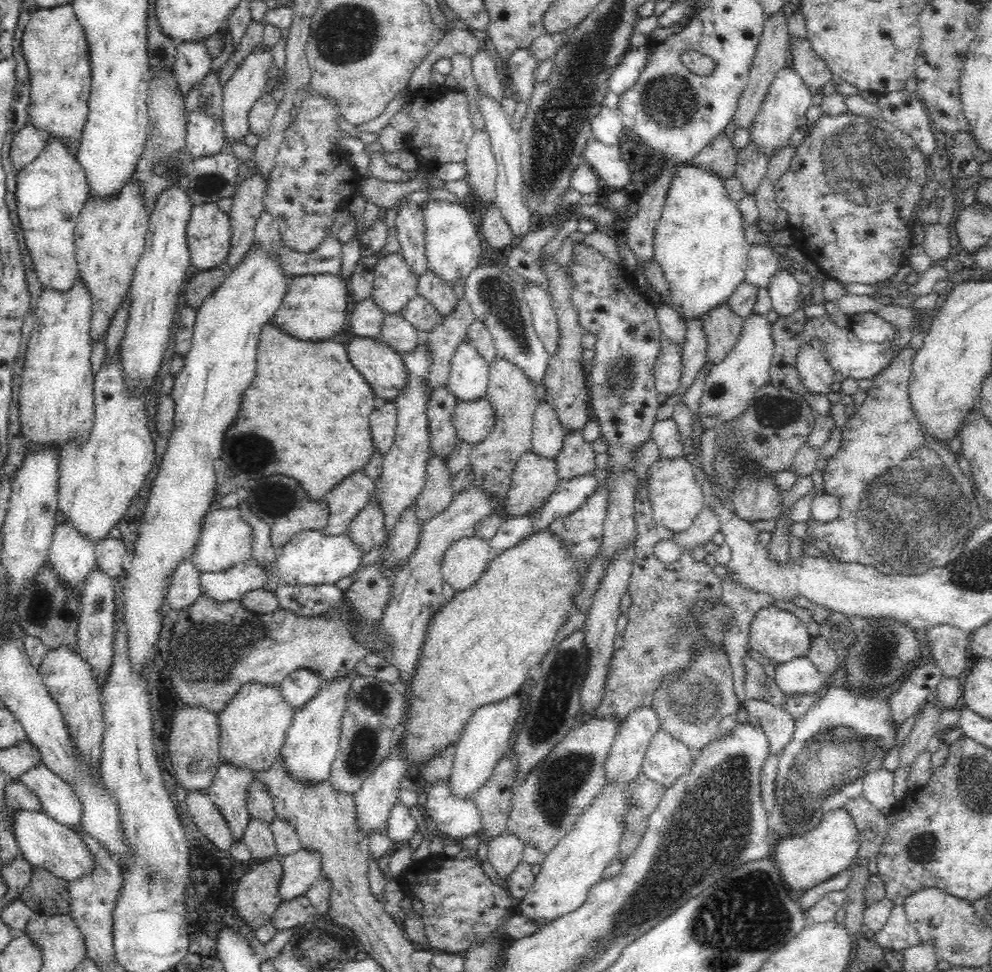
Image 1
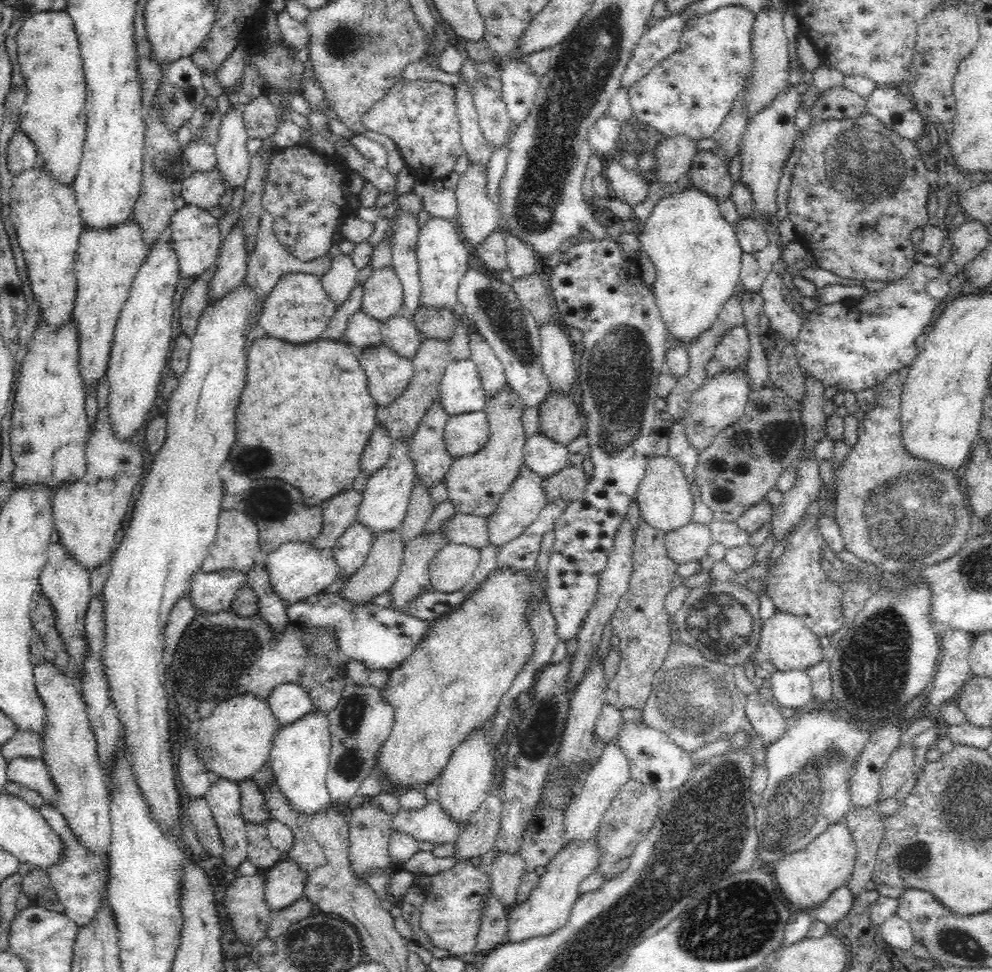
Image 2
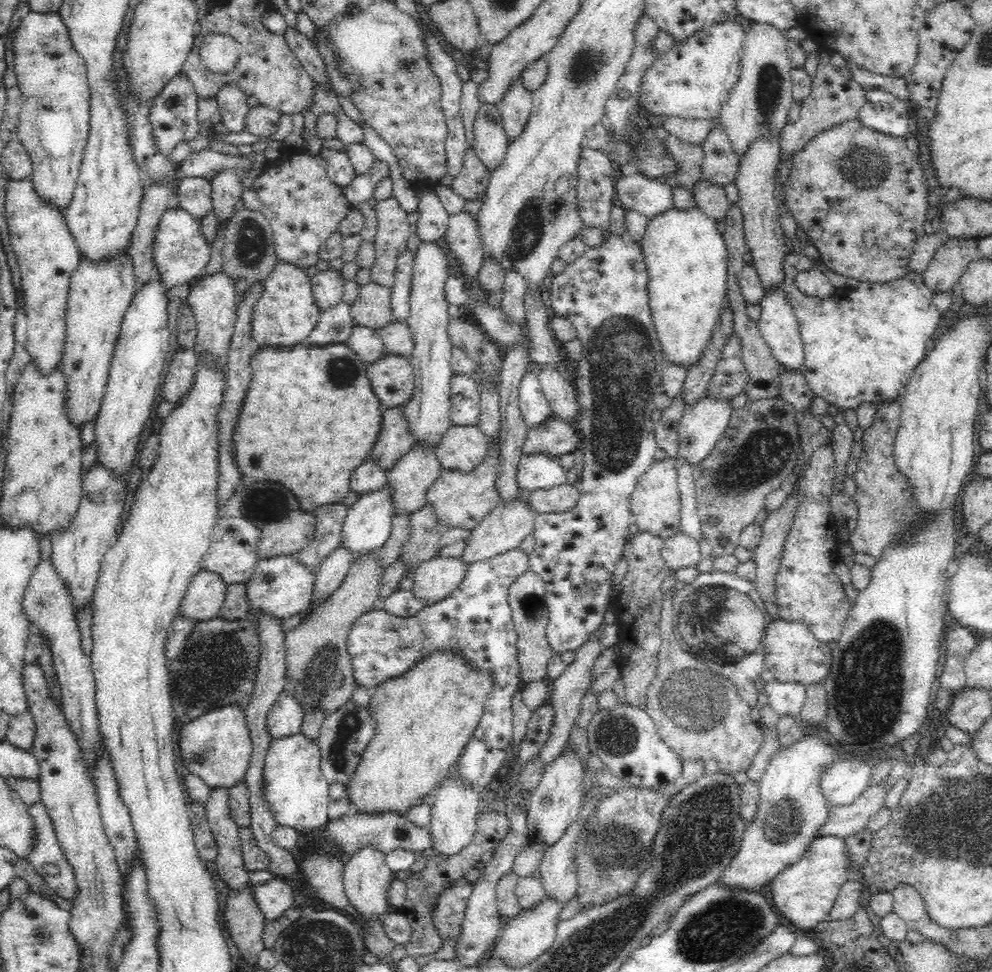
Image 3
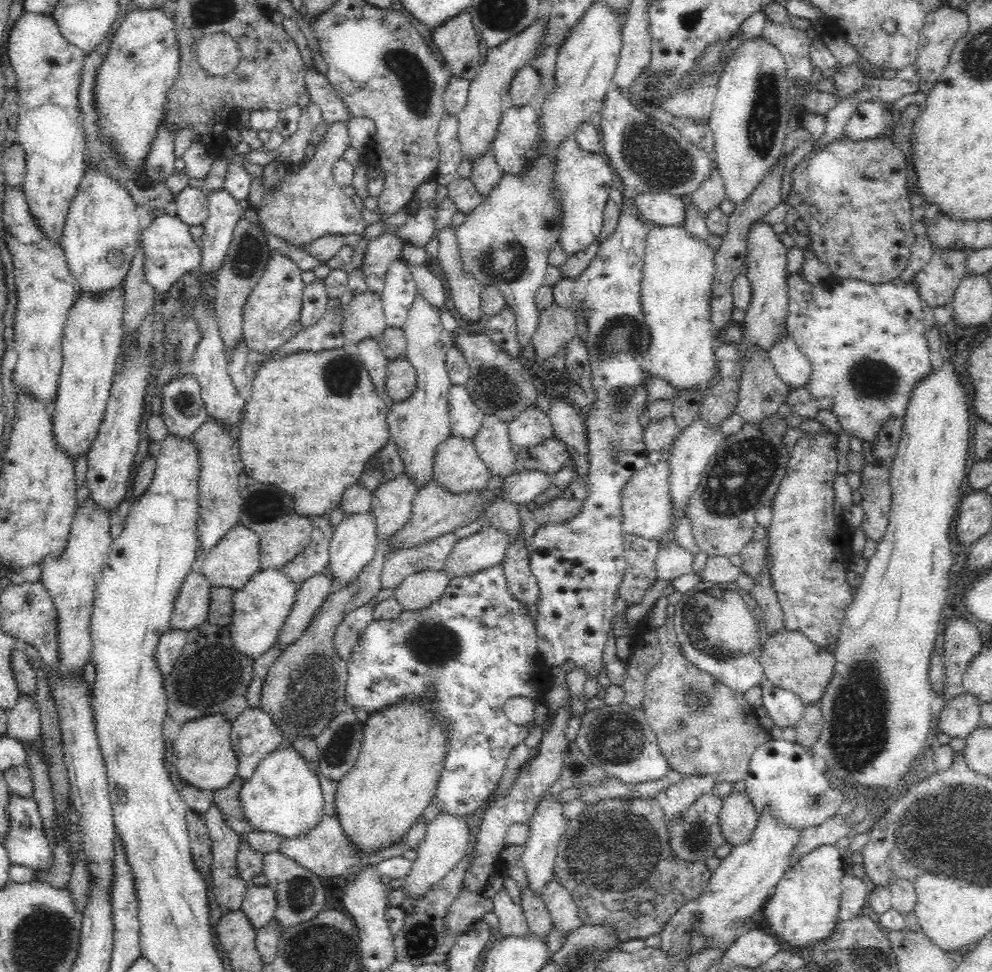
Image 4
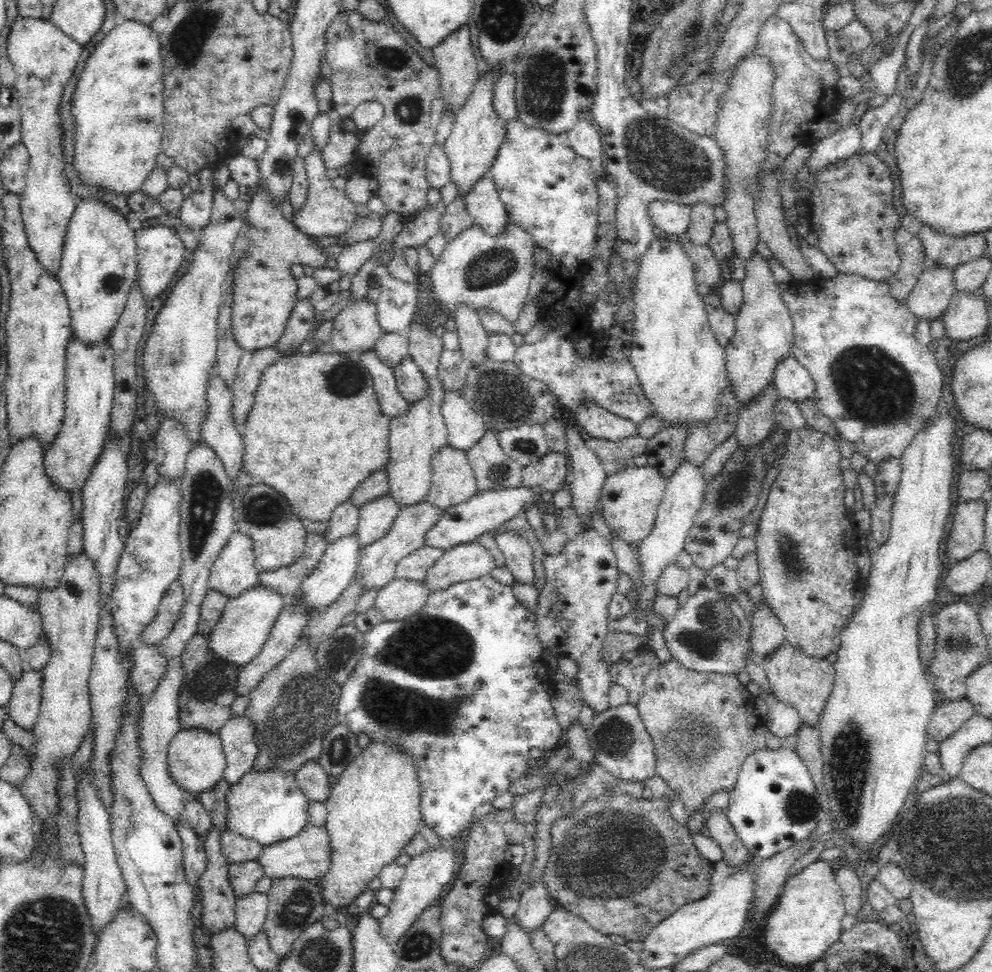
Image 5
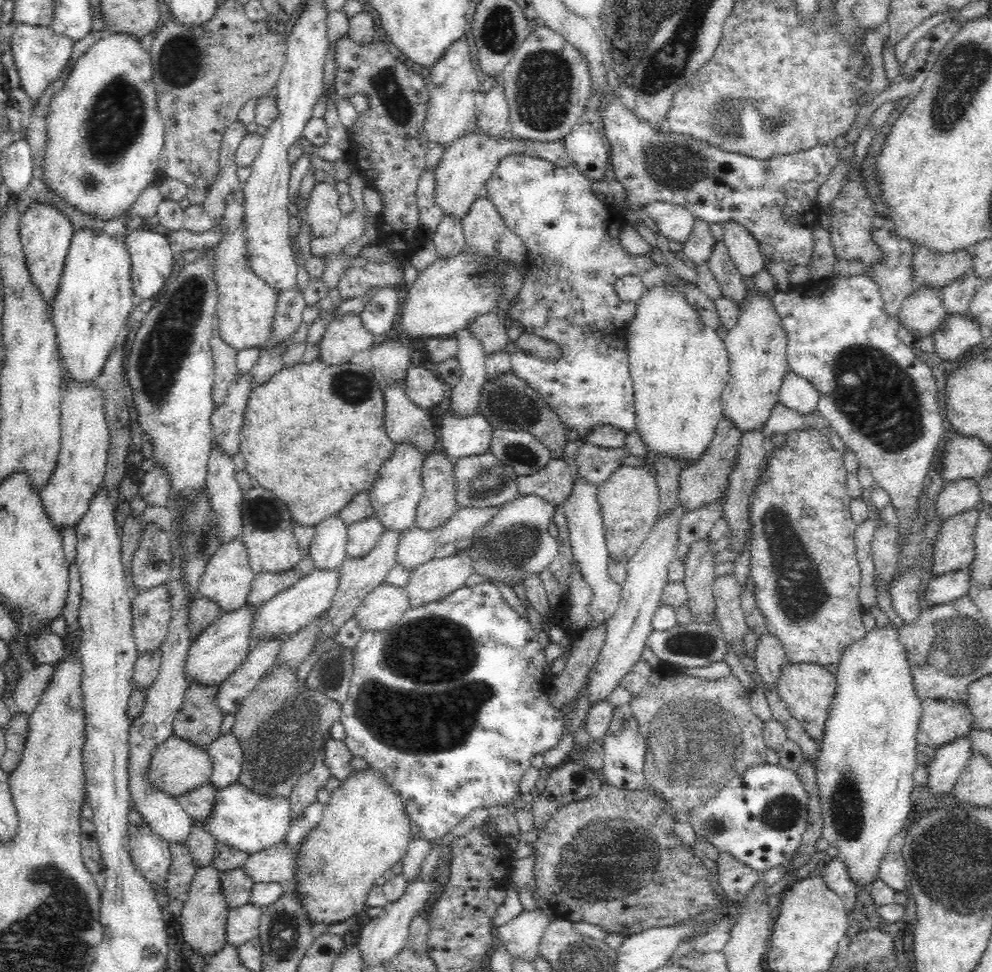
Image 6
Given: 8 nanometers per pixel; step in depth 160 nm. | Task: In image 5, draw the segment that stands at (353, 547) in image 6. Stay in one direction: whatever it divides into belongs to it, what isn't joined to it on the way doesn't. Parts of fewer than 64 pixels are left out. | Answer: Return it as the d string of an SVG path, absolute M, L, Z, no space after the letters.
M388 493L378 496L359 508L359 525L356 529L362 547L372 544L390 530L394 519L402 510L399 502Z

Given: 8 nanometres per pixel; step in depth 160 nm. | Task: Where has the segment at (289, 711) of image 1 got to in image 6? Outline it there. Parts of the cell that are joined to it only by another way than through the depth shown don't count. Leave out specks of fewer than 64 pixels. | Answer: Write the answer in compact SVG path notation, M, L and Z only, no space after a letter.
M174 735L163 744L158 745L154 756L152 756L150 767L152 767L150 781L158 789L162 789L168 795L176 797L210 783L212 772L214 772L214 763L212 763L210 755L208 755L206 746L198 746L192 741Z

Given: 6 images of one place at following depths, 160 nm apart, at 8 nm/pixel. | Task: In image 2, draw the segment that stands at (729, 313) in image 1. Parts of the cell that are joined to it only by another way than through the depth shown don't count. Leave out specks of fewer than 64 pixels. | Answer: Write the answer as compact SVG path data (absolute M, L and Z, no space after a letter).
M744 325L730 328L716 344L714 356L708 362L707 376L716 376L722 370L740 370L746 366L751 345Z

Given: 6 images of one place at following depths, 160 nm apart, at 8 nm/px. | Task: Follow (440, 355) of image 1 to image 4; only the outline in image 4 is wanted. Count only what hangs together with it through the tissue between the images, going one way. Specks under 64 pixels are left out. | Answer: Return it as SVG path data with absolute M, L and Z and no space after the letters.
M390 435L388 442L368 460L366 470L362 472L359 482L370 490L376 490L382 482L394 480L404 472L404 463L399 455L397 444Z

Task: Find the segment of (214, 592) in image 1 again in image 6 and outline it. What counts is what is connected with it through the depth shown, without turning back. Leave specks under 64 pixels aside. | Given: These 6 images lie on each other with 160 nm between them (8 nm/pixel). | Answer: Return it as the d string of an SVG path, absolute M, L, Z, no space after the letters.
M158 585L131 596L131 623L139 654L161 646L167 637L171 616L171 596L165 585Z

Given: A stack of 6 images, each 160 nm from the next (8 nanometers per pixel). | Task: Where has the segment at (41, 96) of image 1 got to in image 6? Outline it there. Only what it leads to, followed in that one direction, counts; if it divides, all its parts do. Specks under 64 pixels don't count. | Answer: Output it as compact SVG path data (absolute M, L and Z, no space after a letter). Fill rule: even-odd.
M18 23L14 24L11 51L20 77L21 87L30 97L32 106L35 106L40 95L60 78L63 70L70 62L73 40L67 36L56 34L50 25L38 26L37 24ZM34 200L19 215L18 229L28 271L30 271L29 275L32 277L32 283L36 285L48 303L53 303L54 296L58 292L66 254L74 234L74 227L67 216L68 214L64 214L49 200L44 200L44 202Z

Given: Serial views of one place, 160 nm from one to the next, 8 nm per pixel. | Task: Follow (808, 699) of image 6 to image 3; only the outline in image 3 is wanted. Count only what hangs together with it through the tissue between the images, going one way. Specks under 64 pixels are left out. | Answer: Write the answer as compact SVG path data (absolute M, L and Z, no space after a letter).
M774 619L764 630L762 648L765 654L765 668L770 669L780 682L801 682L814 684L828 676L832 664L831 648L820 642L803 622Z

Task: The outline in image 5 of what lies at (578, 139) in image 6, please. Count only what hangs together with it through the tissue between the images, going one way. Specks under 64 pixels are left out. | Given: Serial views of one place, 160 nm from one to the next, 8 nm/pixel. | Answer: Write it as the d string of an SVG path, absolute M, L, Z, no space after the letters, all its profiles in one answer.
M579 119L567 131L568 145L570 145L580 156L592 160L603 155L602 137L599 128L587 119Z

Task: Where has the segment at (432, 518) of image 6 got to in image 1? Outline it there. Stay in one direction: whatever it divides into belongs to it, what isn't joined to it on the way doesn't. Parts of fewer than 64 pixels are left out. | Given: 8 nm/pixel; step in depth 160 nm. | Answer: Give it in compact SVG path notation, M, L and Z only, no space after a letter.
M488 394L473 402L458 401L452 422L459 440L473 445L482 442L495 425L495 414Z

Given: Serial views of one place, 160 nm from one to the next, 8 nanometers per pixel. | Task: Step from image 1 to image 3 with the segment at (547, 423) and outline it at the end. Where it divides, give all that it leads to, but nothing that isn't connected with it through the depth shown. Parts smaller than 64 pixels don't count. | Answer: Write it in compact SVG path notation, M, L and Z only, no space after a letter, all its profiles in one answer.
M543 452L523 454L517 466L517 483L526 490L552 488L566 482L566 470L558 456Z

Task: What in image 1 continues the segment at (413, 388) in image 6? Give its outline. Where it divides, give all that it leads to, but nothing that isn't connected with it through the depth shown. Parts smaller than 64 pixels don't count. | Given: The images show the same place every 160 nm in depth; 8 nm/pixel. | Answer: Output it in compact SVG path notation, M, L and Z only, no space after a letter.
M358 336L348 340L345 351L375 396L395 401L406 384L401 353L379 340Z

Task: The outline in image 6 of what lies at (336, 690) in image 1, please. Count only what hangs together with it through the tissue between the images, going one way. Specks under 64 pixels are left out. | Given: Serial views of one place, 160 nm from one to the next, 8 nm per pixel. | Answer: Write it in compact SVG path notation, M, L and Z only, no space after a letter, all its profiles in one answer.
M238 781L227 788L218 789L215 800L212 816L204 821L206 830L210 831L217 841L225 842L228 846L250 854L284 841L288 829L294 822L289 797L262 795L248 789Z

